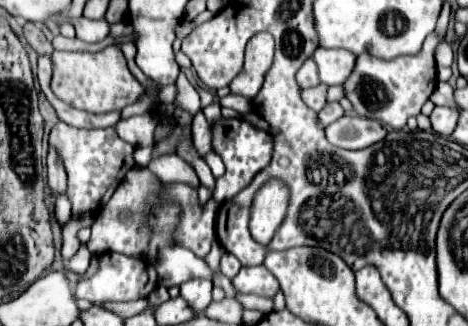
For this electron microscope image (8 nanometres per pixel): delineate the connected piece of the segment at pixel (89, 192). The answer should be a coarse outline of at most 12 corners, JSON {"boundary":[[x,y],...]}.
{"boundary":[[59,122],[49,144],[73,212],[101,210],[135,166],[115,128]]}

